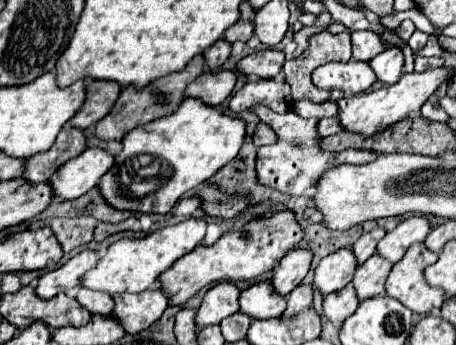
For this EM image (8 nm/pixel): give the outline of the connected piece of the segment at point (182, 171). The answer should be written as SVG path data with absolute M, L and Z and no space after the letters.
M186 98L182 102L182 108L178 108L178 112L174 112L172 116L166 116L162 120L154 120L154 122L144 124L142 128L134 128L134 132L126 134L122 140L124 148L116 156L116 160L126 160L126 158L134 158L140 154L152 154L154 158L168 162L168 166L172 168L170 182L166 182L160 190L156 190L144 198L132 198L126 188L118 186L120 184L120 170L118 170L118 164L114 164L114 168L106 176L102 176L102 180L100 180L102 196L106 198L108 204L112 204L114 208L120 208L120 210L166 214L180 200L182 194L186 194L188 190L206 182L224 164L234 160L244 138L246 138L246 122L244 120L230 118L228 114L220 112L218 108L212 108L210 104L206 104L202 100Z

